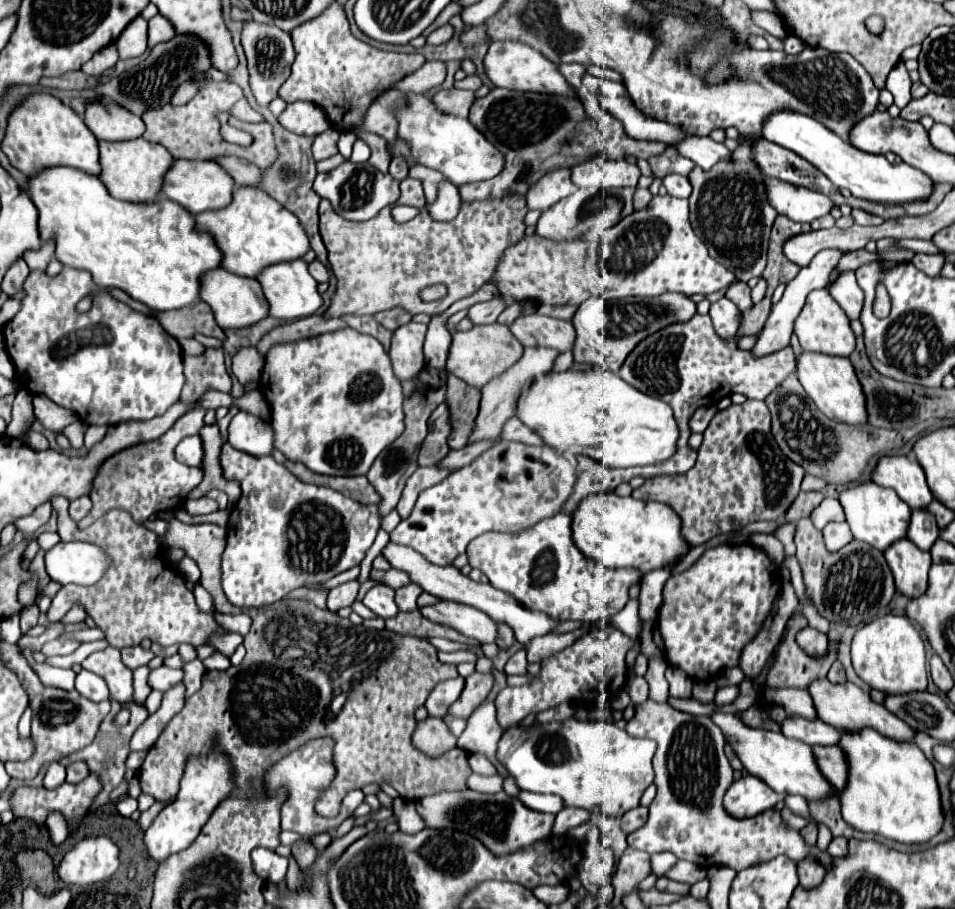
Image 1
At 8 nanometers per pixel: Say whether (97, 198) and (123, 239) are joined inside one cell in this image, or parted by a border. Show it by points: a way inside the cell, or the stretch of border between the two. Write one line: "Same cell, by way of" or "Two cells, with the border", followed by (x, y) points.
Same cell, by way of (105, 219)

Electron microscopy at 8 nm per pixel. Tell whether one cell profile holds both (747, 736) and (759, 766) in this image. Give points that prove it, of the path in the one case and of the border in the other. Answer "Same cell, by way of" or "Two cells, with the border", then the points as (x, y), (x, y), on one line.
Same cell, by way of (756, 750)

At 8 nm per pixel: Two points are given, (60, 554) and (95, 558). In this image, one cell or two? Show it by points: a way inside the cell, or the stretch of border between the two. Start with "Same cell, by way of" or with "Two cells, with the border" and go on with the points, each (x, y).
Same cell, by way of (78, 562)

